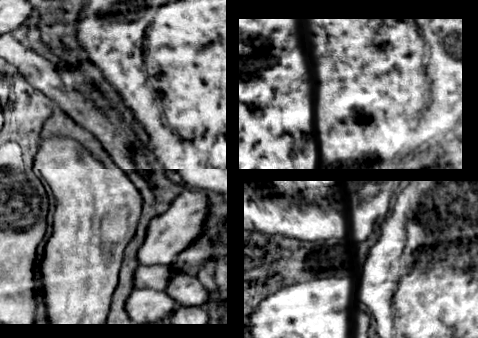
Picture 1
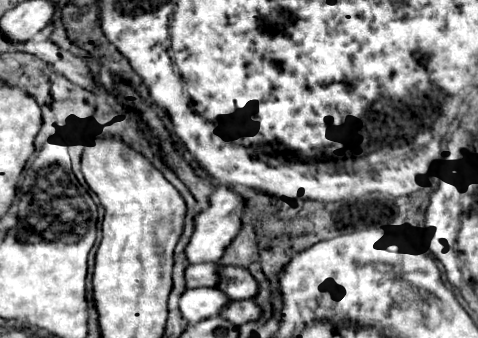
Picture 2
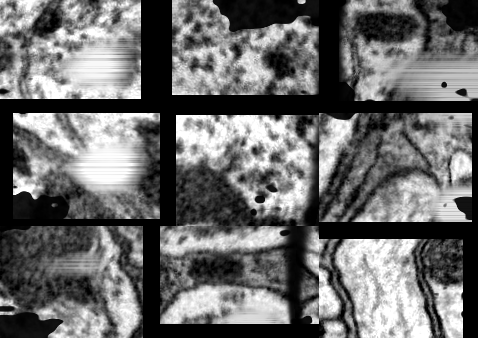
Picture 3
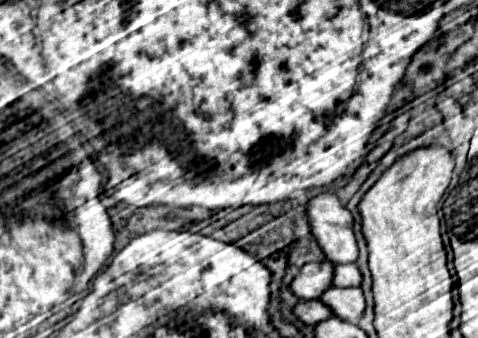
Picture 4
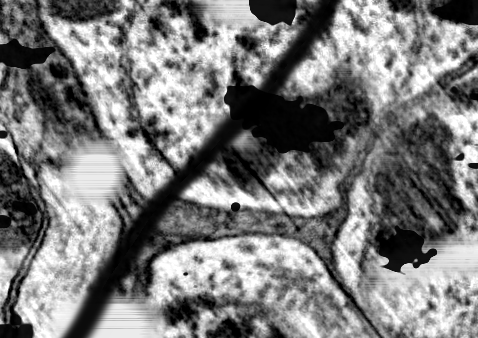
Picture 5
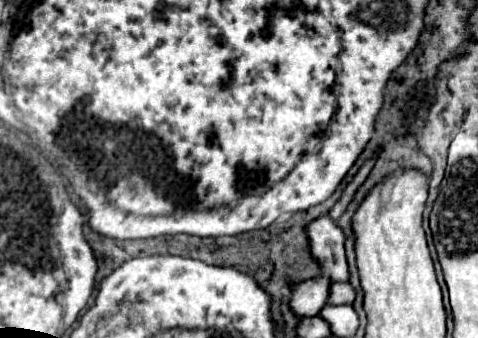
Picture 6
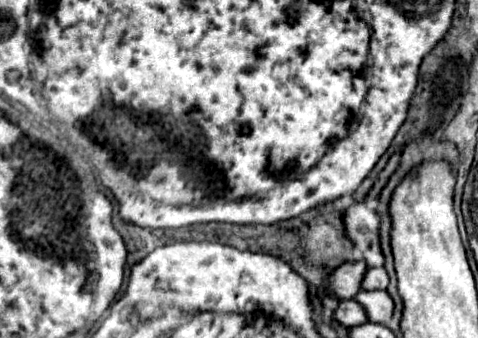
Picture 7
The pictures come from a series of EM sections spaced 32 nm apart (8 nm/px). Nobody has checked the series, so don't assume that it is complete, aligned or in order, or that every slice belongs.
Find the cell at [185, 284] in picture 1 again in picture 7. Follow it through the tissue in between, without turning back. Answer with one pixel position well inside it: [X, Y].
[345, 281]

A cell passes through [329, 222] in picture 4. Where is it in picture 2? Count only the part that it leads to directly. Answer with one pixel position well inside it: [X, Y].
[213, 228]

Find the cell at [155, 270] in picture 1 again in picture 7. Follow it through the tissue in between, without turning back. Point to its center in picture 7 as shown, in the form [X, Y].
[376, 279]

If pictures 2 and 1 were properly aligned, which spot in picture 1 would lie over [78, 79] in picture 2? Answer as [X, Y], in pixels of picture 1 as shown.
[41, 83]

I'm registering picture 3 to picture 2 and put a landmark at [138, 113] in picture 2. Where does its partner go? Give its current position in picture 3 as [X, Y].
[365, 144]

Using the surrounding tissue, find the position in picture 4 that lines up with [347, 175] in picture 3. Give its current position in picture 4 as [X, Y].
[374, 138]

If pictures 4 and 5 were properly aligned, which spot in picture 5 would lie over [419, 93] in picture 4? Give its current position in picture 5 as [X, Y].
[66, 99]

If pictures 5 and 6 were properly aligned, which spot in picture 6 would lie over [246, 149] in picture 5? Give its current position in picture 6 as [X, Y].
[177, 178]

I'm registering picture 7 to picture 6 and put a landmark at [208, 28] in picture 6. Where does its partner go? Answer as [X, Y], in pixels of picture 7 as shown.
[236, 15]

